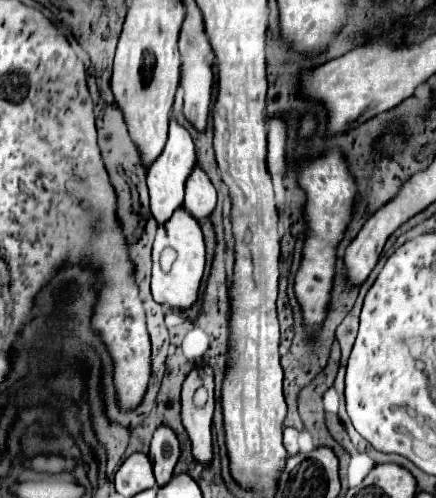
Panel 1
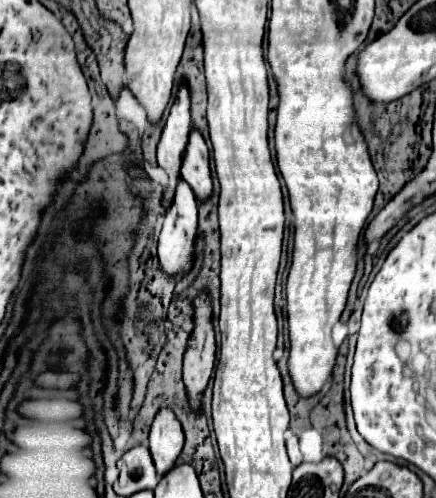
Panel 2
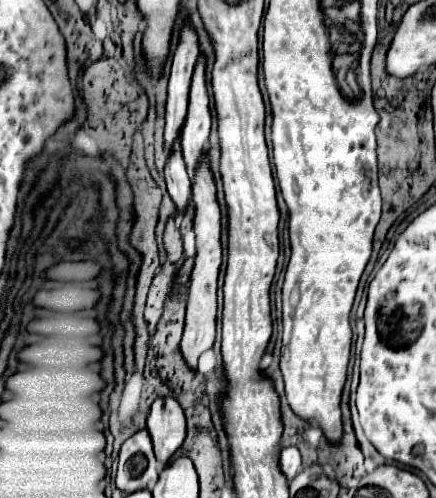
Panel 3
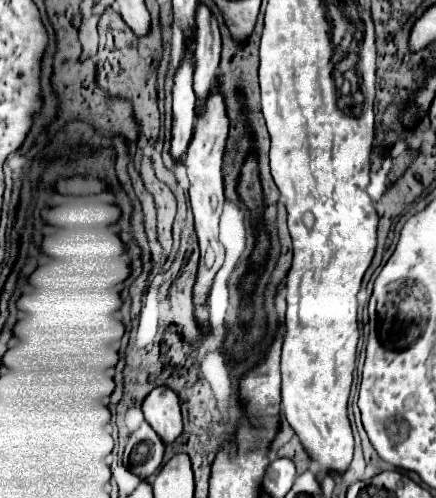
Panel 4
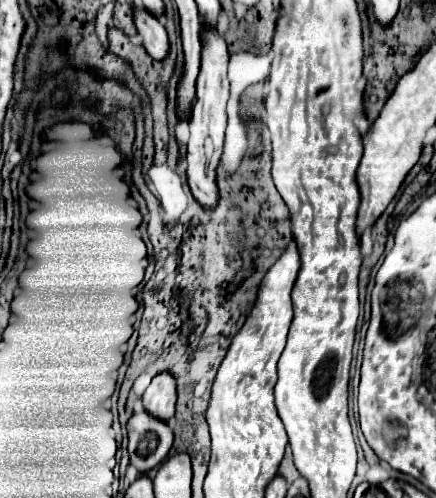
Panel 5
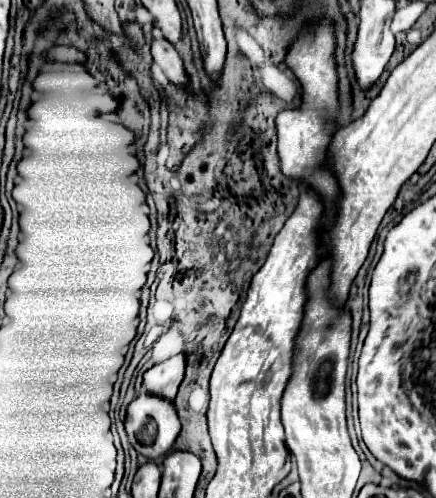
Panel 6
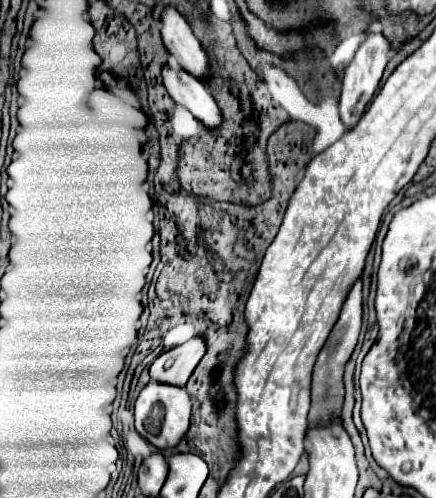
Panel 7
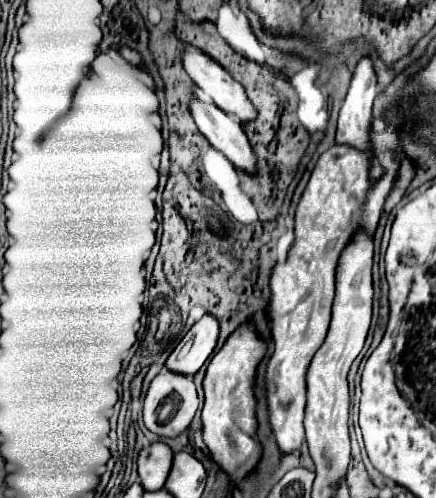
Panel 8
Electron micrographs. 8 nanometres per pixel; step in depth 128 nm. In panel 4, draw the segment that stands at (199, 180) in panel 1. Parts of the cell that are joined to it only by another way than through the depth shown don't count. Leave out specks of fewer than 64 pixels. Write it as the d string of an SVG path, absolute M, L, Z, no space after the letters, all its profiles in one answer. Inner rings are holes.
M198 4L196 8L196 76L194 76L194 92L198 98L196 108L204 104L210 94L210 88L216 78L218 62L222 50L222 36L216 16L208 10L206 4Z

